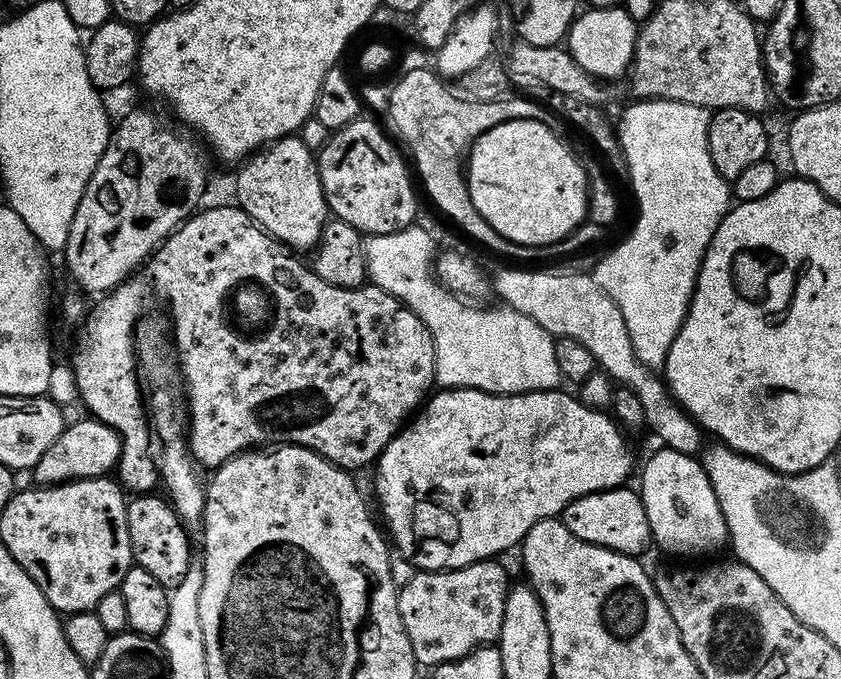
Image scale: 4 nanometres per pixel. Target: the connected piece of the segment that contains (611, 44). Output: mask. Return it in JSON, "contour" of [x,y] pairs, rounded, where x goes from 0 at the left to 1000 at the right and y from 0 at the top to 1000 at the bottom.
{"contour":[[[742,9],[735,12],[705,12],[700,10],[699,18],[691,16],[680,32],[680,40],[675,43],[673,54],[674,75],[679,77],[683,91],[692,97],[702,110],[707,112],[715,121],[732,118],[737,110],[746,108],[751,99],[751,81],[756,72],[756,50],[759,35],[751,29],[749,21]]]}

